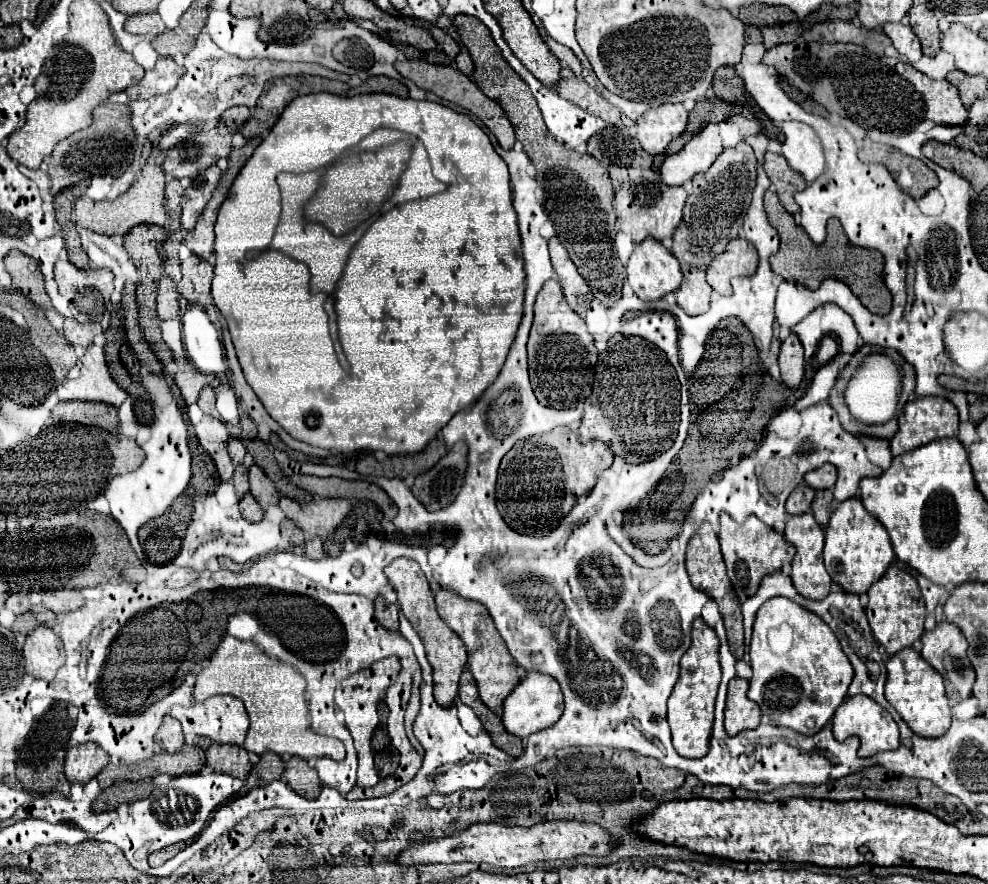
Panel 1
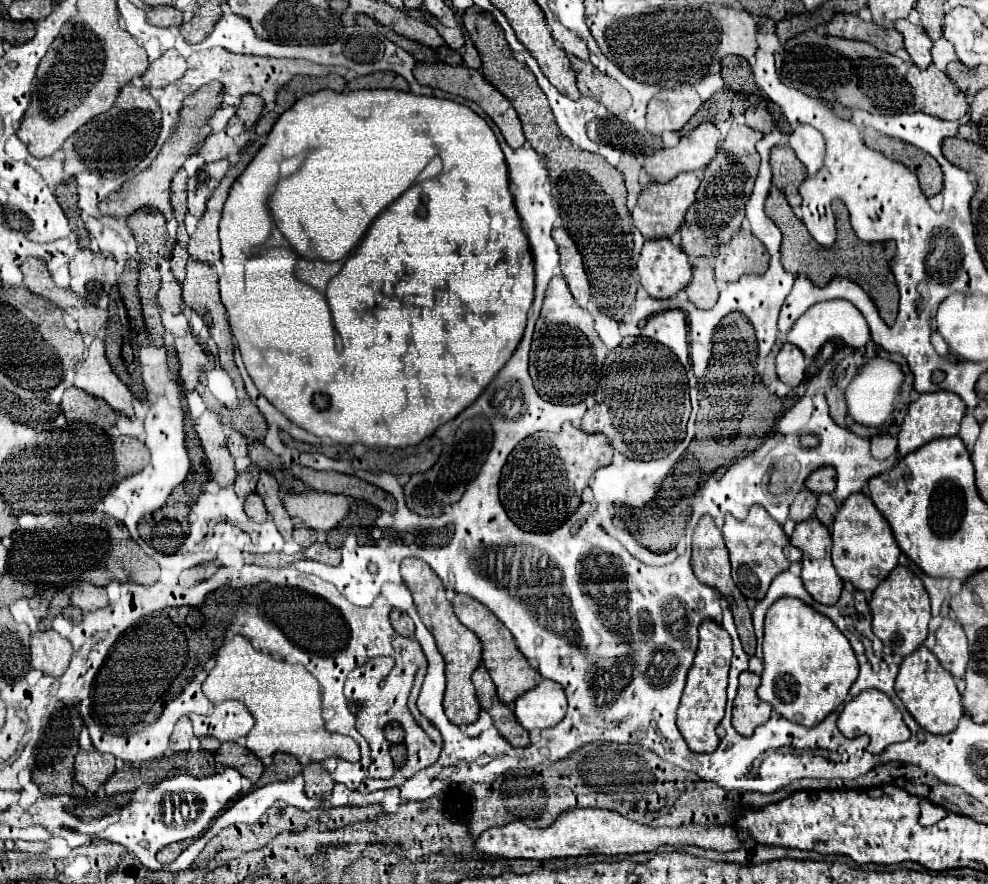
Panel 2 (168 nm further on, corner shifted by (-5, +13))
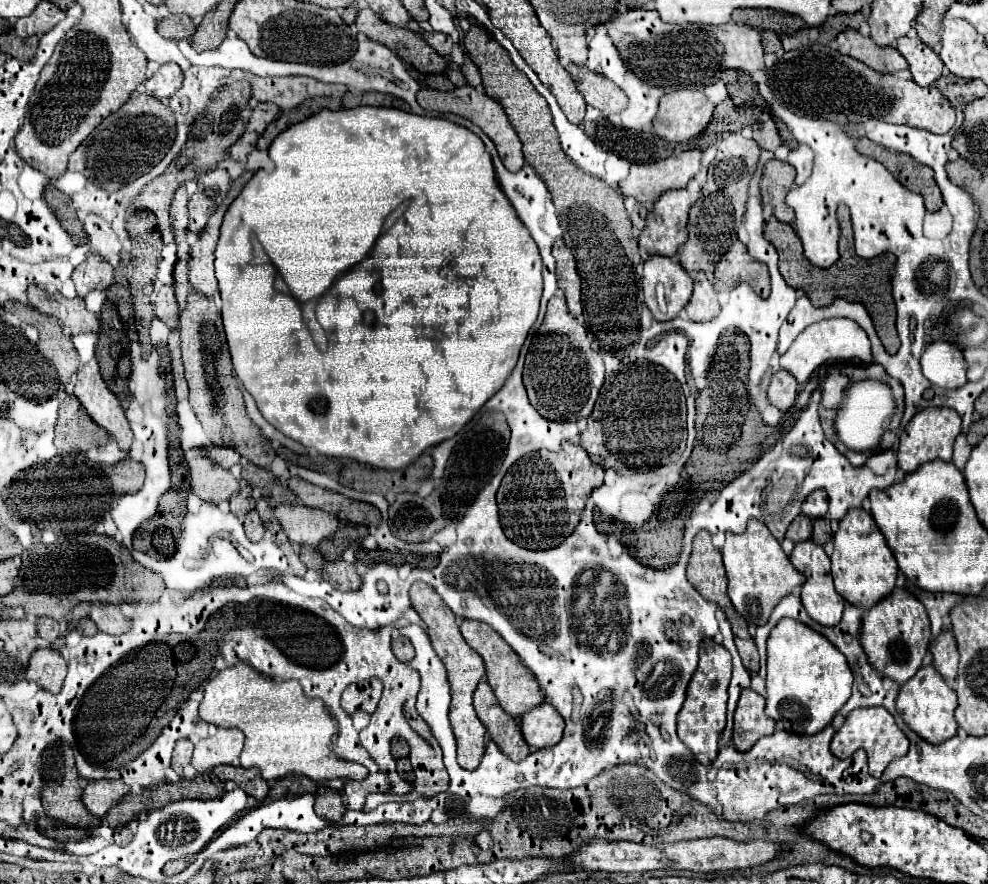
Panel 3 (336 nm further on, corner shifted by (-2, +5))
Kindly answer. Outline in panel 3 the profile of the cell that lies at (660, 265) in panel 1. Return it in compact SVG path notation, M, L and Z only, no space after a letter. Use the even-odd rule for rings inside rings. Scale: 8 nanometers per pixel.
M651 255L643 265L643 289L655 291L657 283L663 283L665 287L667 311L665 313L657 311L653 313L653 317L657 321L669 321L677 317L679 311L687 305L693 291L693 281L675 257Z

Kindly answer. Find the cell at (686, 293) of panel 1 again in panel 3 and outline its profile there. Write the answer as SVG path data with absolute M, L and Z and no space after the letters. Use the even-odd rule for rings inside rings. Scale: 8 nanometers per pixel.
M699 271L695 275L695 289L691 295L691 301L685 307L687 315L691 321L709 321L717 317L719 313L719 303L717 303L717 293L709 281L709 277Z

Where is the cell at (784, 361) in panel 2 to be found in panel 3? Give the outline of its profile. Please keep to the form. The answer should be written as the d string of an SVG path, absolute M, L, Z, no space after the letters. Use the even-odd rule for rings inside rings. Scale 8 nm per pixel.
M775 371L771 377L771 385L769 385L769 401L779 407L783 413L787 409L793 407L795 397L797 397L797 387L799 383L795 383L793 375L789 371Z

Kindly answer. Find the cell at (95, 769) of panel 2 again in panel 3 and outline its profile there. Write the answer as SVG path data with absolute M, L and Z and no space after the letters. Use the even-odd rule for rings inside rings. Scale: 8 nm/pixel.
M115 779L89 781L83 791L83 803L87 805L87 809L93 815L103 817L107 813L107 809L113 807L127 791L129 791L129 787Z

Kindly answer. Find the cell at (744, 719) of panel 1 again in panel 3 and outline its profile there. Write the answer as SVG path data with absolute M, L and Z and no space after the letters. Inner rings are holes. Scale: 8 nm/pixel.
M743 689L737 709L735 709L735 725L733 725L733 745L739 751L749 751L757 739L771 735L775 731L775 721L765 713L765 697L755 693L753 689Z

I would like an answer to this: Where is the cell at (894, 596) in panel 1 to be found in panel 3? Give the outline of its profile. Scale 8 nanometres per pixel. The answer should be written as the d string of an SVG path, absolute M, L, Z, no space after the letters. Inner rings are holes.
M895 587L895 591L891 591L891 595L883 597L875 607L871 607L863 615L859 641L869 657L869 663L881 675L891 677L893 681L903 685L921 667L925 651L929 647L929 641L931 641L929 617L927 617L923 603L907 589Z

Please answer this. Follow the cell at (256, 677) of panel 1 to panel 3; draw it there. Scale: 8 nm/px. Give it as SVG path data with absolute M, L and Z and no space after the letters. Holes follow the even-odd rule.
M245 661L219 671L207 683L199 717L219 727L241 729L245 733L241 767L257 767L263 779L277 779L291 773L307 775L317 783L325 783L333 777L355 781L367 777L363 765L339 759L329 747L335 723L321 699L307 697L295 679L271 683L271 679L263 679L263 675Z

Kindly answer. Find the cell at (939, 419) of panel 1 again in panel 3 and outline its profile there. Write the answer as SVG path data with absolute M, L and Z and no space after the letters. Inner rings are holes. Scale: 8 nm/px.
M927 407L927 411L919 411L919 415L915 415L915 419L911 419L911 423L905 425L905 431L899 439L899 451L897 451L899 467L905 473L911 473L919 465L933 459L951 461L953 441L959 433L961 433L961 419L959 415L955 415L955 411L947 407Z

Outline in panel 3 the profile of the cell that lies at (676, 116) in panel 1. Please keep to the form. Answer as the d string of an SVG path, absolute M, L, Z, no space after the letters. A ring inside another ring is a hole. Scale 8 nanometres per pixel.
M681 89L663 95L653 119L655 135L665 141L689 141L707 127L713 109L703 91Z

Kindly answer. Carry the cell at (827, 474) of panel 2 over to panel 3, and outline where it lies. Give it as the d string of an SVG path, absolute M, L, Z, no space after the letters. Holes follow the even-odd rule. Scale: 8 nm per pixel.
M817 489L813 491L811 495L807 495L807 499L803 501L803 513L811 519L819 519L819 517L825 517L827 515L827 509L829 509L829 499L827 499L827 493L823 489Z

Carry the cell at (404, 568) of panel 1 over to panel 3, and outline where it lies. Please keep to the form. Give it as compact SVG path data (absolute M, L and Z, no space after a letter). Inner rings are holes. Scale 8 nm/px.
M415 581L409 589L409 597L411 597L411 605L415 605L415 611L419 611L419 617L425 621L427 635L433 641L433 649L437 651L439 659L443 661L443 665L447 669L447 677L449 677L449 685L451 685L449 721L453 727L453 735L457 739L457 761L465 769L475 769L483 757L485 741L487 741L487 731L473 709L473 691L475 691L477 683L481 681L481 677L485 675L483 659L461 637L453 611L443 603L443 599L437 595L435 589L431 589L423 581Z

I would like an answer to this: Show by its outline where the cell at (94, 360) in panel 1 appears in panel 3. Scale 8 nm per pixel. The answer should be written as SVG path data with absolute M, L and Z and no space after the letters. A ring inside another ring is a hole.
M91 359L87 365L79 369L77 383L75 383L75 397L87 409L91 419L115 437L121 449L127 451L131 447L133 435L125 417L125 411L119 399L105 385L99 373L97 359Z

